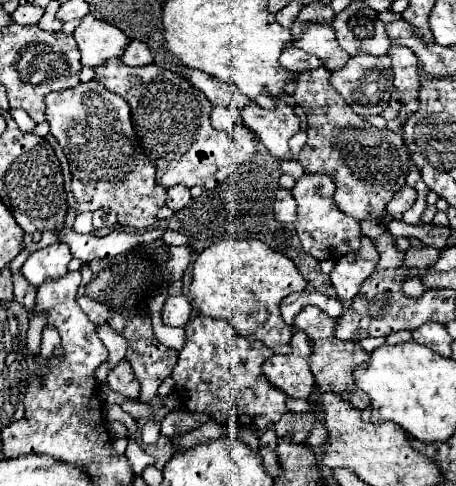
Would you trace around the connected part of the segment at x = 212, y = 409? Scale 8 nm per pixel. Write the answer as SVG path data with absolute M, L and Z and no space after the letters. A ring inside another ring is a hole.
M196 315L186 325L186 345L178 351L178 363L172 371L184 407L188 411L206 413L214 421L216 415L252 415L256 429L266 429L280 421L280 417L290 411L286 407L288 395L270 385L262 375L262 363L268 355L274 355L270 347L244 339L230 323Z

